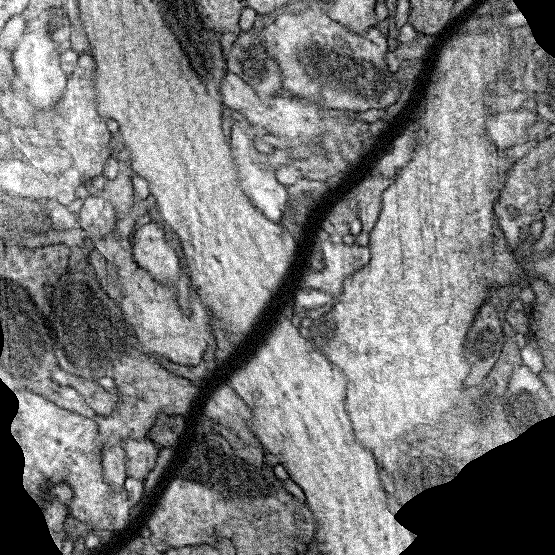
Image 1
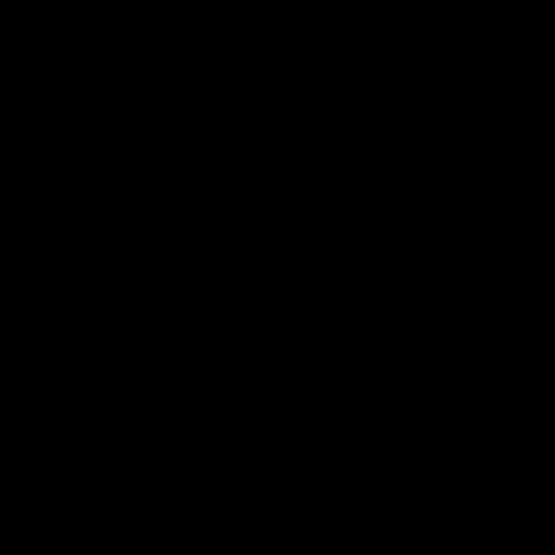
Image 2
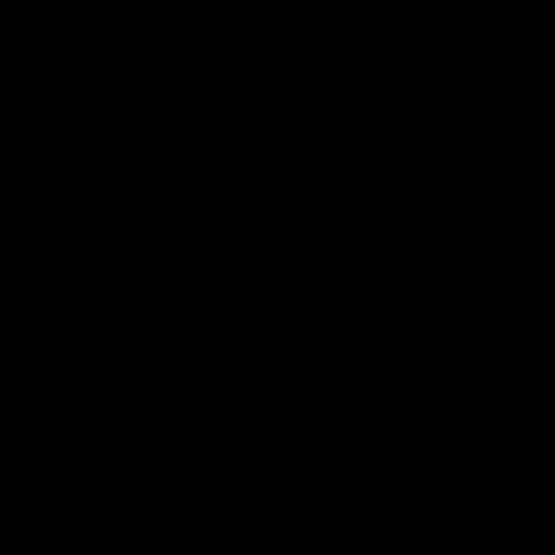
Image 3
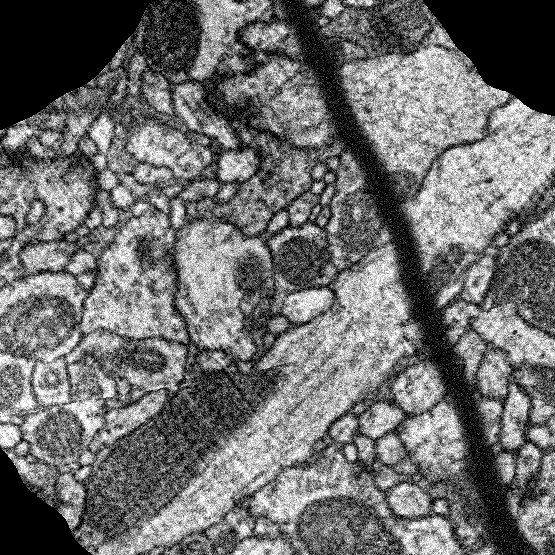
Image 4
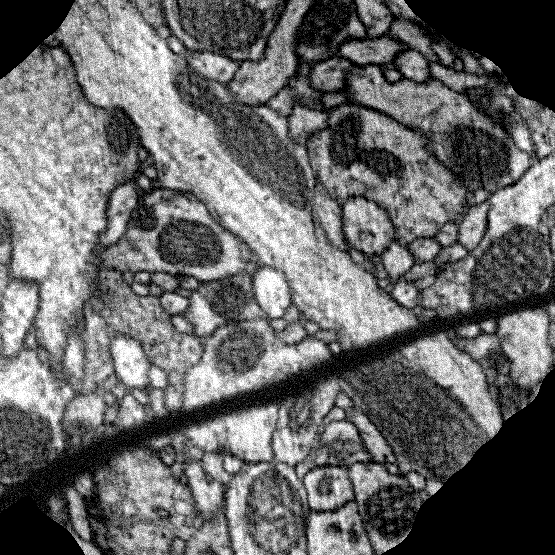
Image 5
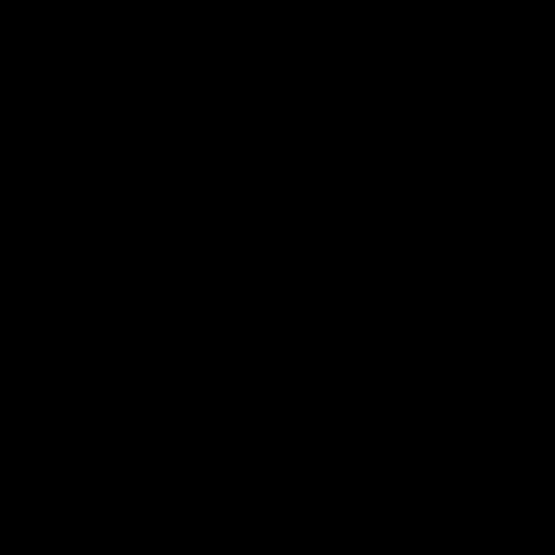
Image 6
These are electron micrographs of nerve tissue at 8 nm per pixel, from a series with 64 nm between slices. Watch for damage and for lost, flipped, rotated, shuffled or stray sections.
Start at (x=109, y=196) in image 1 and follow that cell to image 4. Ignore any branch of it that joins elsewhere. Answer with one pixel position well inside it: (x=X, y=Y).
(x=346, y=430)

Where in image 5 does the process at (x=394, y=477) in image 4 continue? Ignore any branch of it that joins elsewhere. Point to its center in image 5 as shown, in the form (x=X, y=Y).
(x=453, y=251)

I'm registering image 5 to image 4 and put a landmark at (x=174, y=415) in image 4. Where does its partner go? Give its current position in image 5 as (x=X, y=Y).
(x=368, y=397)

